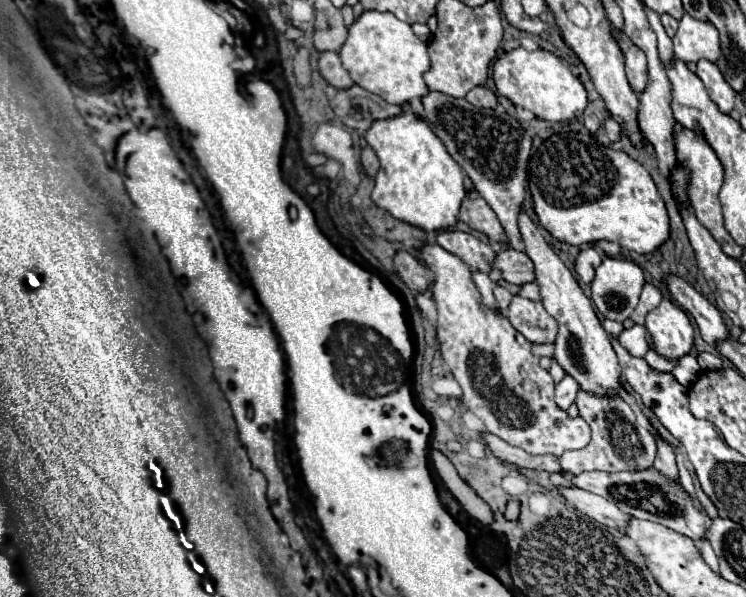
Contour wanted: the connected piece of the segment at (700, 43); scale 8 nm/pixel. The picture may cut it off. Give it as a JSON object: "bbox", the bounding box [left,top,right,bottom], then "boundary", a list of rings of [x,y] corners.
{"bbox":[672,16,720,62],"boundary":[[[682,16],[678,22],[678,30],[672,38],[674,44],[674,60],[682,62],[698,62],[706,58],[714,62],[720,52],[718,30],[712,24],[702,20],[694,20],[692,16]]]}

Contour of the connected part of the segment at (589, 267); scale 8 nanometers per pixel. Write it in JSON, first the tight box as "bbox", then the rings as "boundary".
{"bbox":[574,248,602,284],"boundary":[[[584,248],[584,250],[580,250],[580,254],[574,262],[574,270],[584,284],[590,284],[594,280],[594,272],[600,266],[600,262],[602,262],[602,256],[596,248]]]}

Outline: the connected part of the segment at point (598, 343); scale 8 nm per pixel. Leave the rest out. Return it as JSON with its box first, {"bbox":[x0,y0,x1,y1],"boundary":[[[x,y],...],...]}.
{"bbox":[518,210,620,392],"boundary":[[[520,210],[518,214],[518,226],[526,244],[526,254],[536,266],[536,280],[540,284],[542,304],[558,322],[554,360],[564,368],[566,374],[570,374],[580,384],[580,388],[590,388],[590,392],[620,392],[620,364],[610,344],[610,336],[606,334],[598,316],[594,314],[592,300],[584,296],[582,288],[572,278],[568,266],[546,244],[538,226],[530,220],[530,216],[524,210]]]}

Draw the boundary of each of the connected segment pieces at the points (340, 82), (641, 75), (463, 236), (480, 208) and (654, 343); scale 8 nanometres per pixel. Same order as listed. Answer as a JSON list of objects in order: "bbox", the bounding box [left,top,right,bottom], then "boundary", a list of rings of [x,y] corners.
[{"bbox":[318,50,352,88],"boundary":[[[332,50],[320,52],[318,68],[320,68],[322,78],[324,78],[328,84],[336,86],[336,88],[346,88],[346,84],[352,84],[350,74],[342,68],[340,56],[338,56],[336,52],[332,52]]]},{"bbox":[624,44,648,94],"boundary":[[[632,44],[624,52],[624,60],[626,60],[626,76],[628,76],[628,82],[630,82],[632,90],[636,94],[642,94],[642,90],[646,88],[646,80],[648,80],[646,54],[638,46]]]},{"bbox":[436,228,496,272],"boundary":[[[448,228],[448,230],[440,230],[436,232],[436,242],[452,252],[454,256],[460,256],[472,270],[484,270],[490,272],[492,262],[494,262],[494,252],[496,248],[492,244],[486,244],[478,238],[474,238],[468,232],[460,232],[456,228]]]},{"bbox":[458,190,508,246],"boundary":[[[466,190],[466,196],[462,200],[460,216],[458,218],[462,222],[466,222],[472,230],[478,230],[478,232],[486,234],[490,242],[500,244],[500,246],[508,244],[508,236],[506,236],[506,232],[504,232],[498,216],[482,200],[482,196],[478,196],[476,190]]]},{"bbox":[646,300,694,362],"boundary":[[[662,300],[660,306],[646,316],[646,330],[652,350],[668,360],[678,362],[694,346],[694,328],[690,318],[672,300]]]}]

